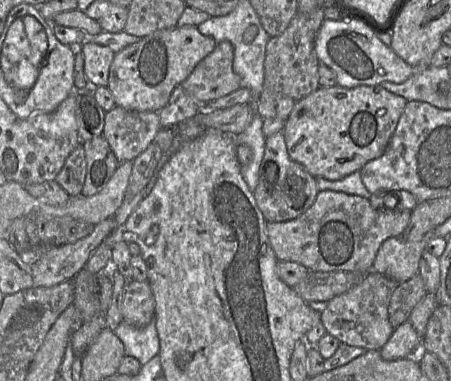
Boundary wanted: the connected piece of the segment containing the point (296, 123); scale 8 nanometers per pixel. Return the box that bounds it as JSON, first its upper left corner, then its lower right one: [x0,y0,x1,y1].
[283,85,407,180]

